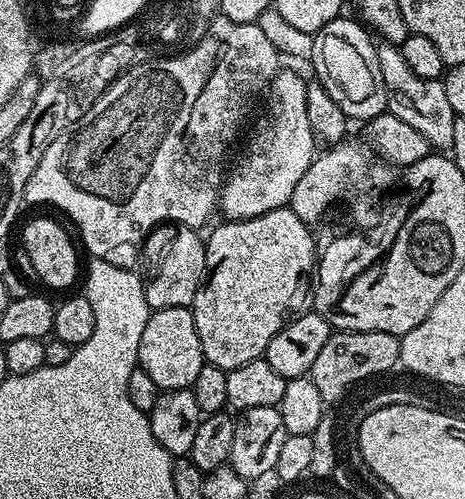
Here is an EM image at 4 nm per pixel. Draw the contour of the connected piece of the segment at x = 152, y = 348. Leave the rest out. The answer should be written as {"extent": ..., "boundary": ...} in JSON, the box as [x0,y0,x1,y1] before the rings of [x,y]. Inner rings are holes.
{"extent":[138,307,204,391],"boundary":[[[165,307],[164,309],[154,310],[145,323],[145,331],[141,331],[138,368],[143,369],[145,375],[149,375],[149,379],[153,379],[153,383],[157,383],[160,391],[166,391],[169,389],[190,389],[204,363],[201,339],[197,339],[197,323],[193,323],[190,308]]]}

